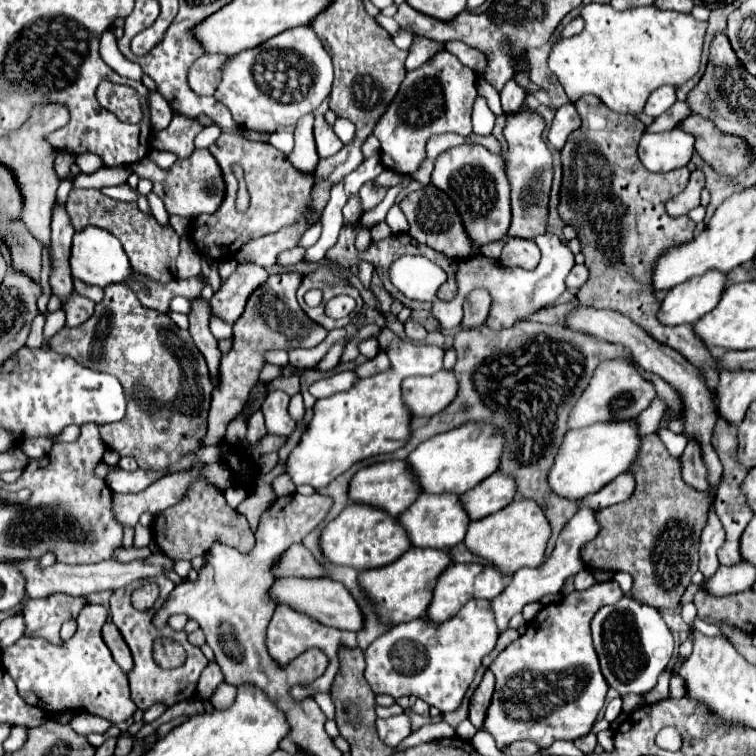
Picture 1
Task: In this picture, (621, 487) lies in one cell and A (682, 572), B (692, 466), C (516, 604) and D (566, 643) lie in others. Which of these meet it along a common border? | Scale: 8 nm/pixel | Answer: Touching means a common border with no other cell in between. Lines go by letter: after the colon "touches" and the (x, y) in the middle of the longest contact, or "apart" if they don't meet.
A: touches (624, 500)
B: apart
C: touches (587, 507)
D: apart

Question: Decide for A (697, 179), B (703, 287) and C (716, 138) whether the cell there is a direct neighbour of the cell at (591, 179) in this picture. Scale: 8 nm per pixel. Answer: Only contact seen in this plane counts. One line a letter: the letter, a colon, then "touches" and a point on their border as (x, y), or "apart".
A: touches (675, 196)
B: touches (664, 324)
C: apart

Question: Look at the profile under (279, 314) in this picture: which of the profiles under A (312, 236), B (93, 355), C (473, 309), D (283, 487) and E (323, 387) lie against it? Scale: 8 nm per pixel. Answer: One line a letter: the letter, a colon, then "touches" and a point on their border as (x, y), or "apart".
A: apart
B: touches (207, 417)
C: apart
D: apart
E: apart

